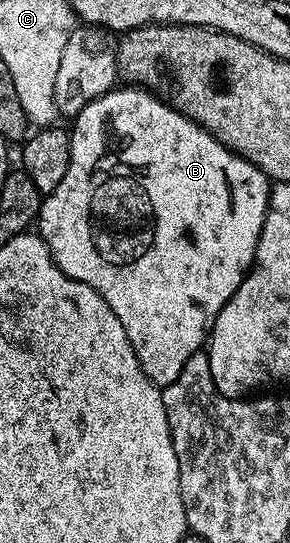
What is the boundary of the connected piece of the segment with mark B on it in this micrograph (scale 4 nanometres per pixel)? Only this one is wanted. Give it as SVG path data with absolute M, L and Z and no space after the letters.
M119 85L106 91L101 97L89 101L81 113L74 116L71 132L71 156L69 169L65 169L65 177L53 193L49 193L39 204L37 234L47 243L51 260L59 266L61 273L71 279L89 285L105 302L113 313L117 313L117 321L125 328L125 337L129 337L129 345L133 345L133 353L139 362L139 368L162 389L173 385L177 377L181 377L181 369L185 369L185 361L204 350L210 336L211 327L217 321L217 313L225 309L229 297L237 293L243 276L251 269L257 253L257 241L261 237L261 225L265 225L265 213L269 205L272 184L267 176L261 173L249 161L235 155L221 141L217 141L203 127L197 126L189 117L185 117L177 109L163 102L153 91L138 85Z

